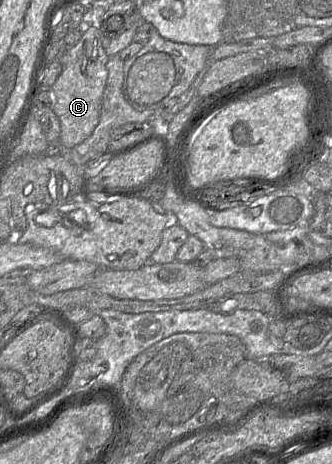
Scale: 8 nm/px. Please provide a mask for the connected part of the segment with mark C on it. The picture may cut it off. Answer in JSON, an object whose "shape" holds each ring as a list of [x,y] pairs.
{"shape":[[[90,26],[79,42],[69,47],[59,60],[62,72],[51,90],[54,97],[53,111],[60,121],[60,140],[66,150],[71,150],[90,137],[99,123],[103,93],[108,79],[108,58],[102,45],[101,30],[98,26]]]}

